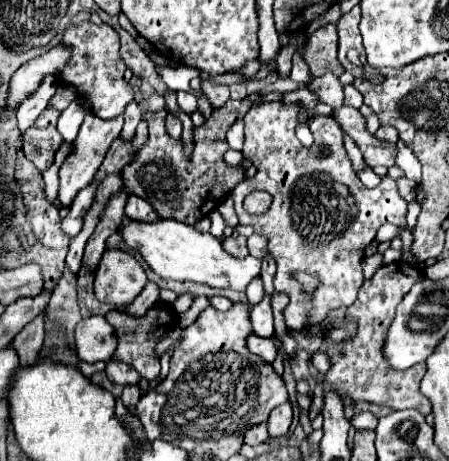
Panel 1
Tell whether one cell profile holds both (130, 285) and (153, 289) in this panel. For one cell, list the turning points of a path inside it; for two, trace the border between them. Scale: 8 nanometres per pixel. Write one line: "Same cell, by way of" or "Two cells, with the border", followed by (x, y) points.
Two cells, with the border (124, 309), (129, 304), (132, 304), (133, 300), (141, 294), (148, 281)

